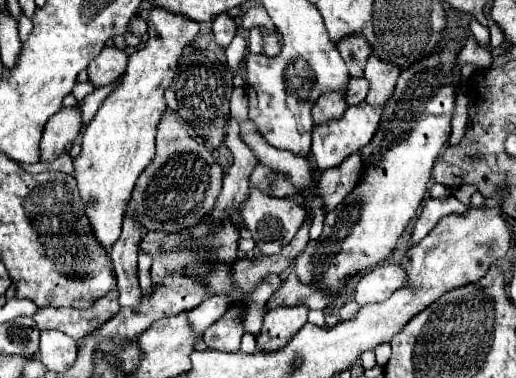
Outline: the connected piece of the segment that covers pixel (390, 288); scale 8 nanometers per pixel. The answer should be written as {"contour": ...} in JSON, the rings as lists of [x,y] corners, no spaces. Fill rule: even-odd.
{"contour":[[[382,264],[372,270],[368,270],[354,292],[354,300],[364,304],[376,304],[388,300],[396,290],[408,286],[406,270],[400,264]]]}

